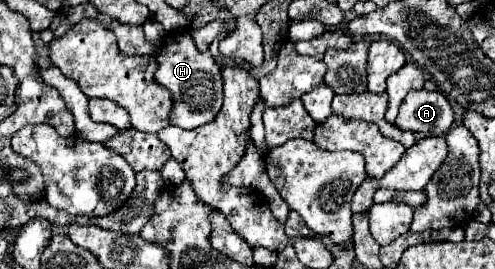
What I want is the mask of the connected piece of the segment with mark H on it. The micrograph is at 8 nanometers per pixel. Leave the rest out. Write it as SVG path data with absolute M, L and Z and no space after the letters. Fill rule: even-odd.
M177 30L165 36L163 52L157 56L159 68L155 80L171 90L175 106L171 112L171 124L181 128L197 128L205 122L213 122L223 104L223 78L221 68L209 52L197 52L193 38L187 30Z

